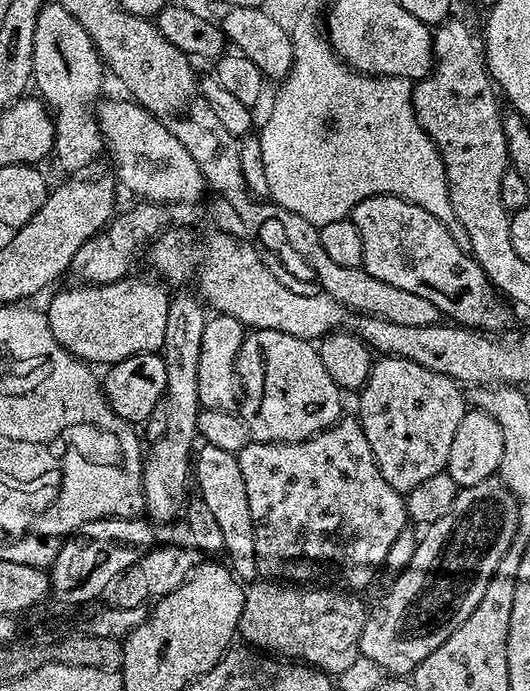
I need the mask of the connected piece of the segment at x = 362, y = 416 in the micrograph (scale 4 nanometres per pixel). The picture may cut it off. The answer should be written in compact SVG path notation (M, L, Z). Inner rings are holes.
M381 355L373 363L368 380L358 392L358 419L382 478L394 490L409 494L426 479L447 469L450 445L466 411L466 396L460 392L461 385L446 374L434 374L434 370L401 356Z

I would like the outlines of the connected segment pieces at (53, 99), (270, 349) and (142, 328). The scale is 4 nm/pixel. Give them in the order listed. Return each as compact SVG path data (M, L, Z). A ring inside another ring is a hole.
M48 2L38 14L38 22L35 27L33 70L31 83L37 88L49 109L54 110L54 123L56 126L56 143L54 145L54 157L68 174L80 174L83 168L88 168L100 152L105 151L104 135L100 133L100 122L96 119L94 105L101 99L100 91L104 88L104 76L106 69L104 61L100 58L100 51L96 49L96 43L82 30L82 22L70 14L59 2Z
M251 329L238 350L236 375L242 389L238 411L252 440L302 442L341 419L342 390L330 378L326 366L322 366L313 341L294 338L294 334L282 330Z
M132 279L116 284L77 283L76 288L62 289L46 307L54 338L70 354L93 366L111 366L134 354L160 352L166 338L169 289L152 280Z

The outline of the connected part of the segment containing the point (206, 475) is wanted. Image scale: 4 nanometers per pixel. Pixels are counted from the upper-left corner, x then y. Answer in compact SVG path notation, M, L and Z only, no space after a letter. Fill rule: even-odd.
M204 444L201 449L201 452L199 449L194 456L195 491L200 498L205 500L208 509L211 509L211 513L215 515L219 529L222 530L224 539L223 551L226 555L228 554L226 560L233 573L241 581L255 581L258 573L256 570L256 551L254 550L254 518L250 518L250 498L246 498L246 481L242 479L242 470L236 461L236 453L218 450L218 446L210 446L209 444Z

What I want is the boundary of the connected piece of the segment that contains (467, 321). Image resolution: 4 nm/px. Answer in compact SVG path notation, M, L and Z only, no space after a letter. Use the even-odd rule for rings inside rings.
M371 196L354 206L350 219L354 226L358 226L358 234L362 234L362 266L371 276L390 282L390 286L398 286L398 290L410 290L410 294L419 294L421 298L434 302L437 310L457 325L475 330L496 330L492 328L507 326L509 305L492 287L482 266L478 266L476 259L450 238L450 230L446 230L434 214L426 214L422 206L414 206L414 202L406 202L397 196Z

